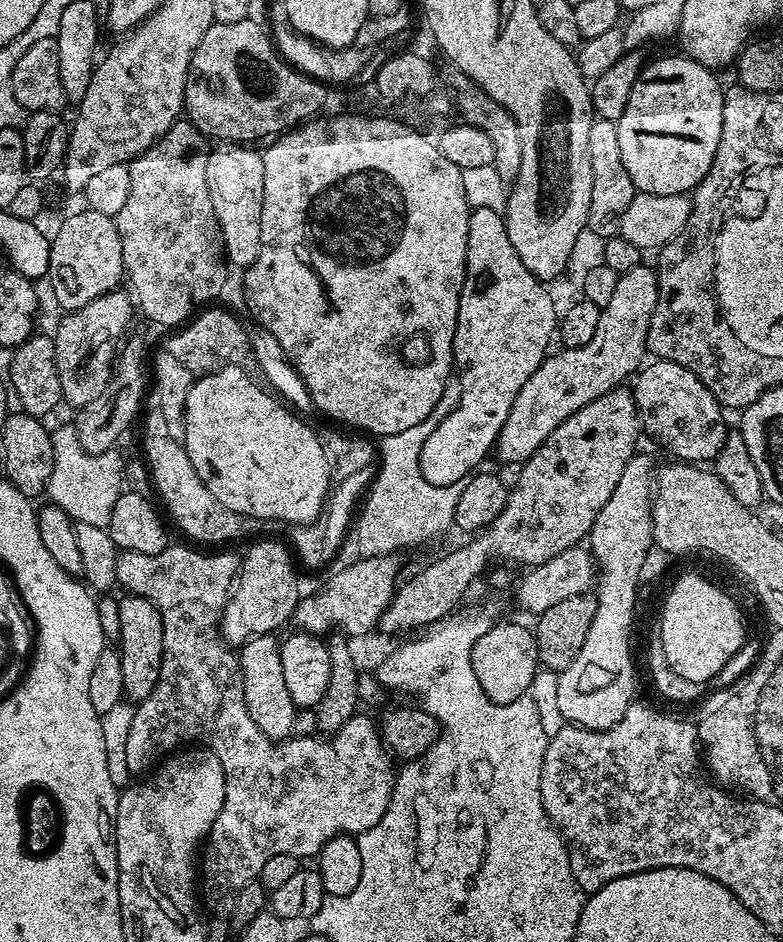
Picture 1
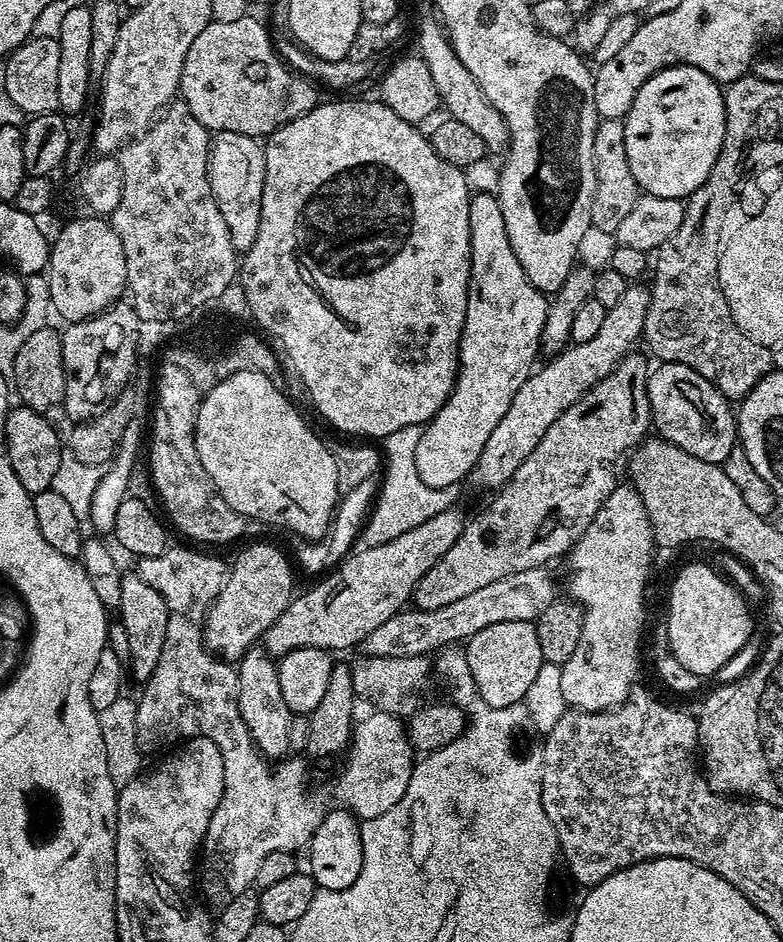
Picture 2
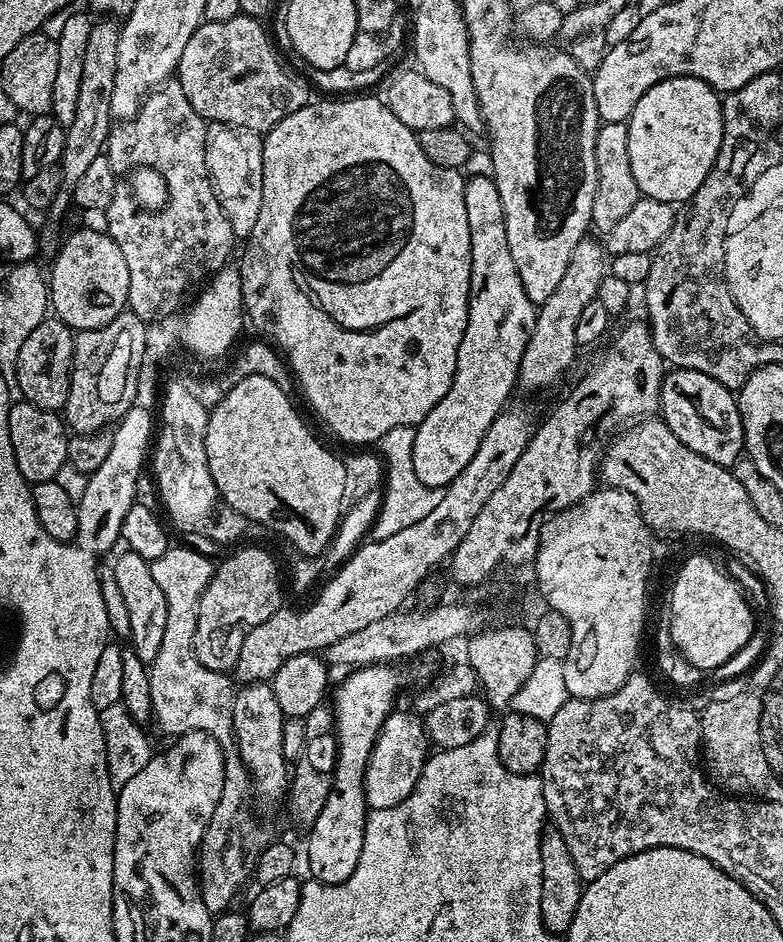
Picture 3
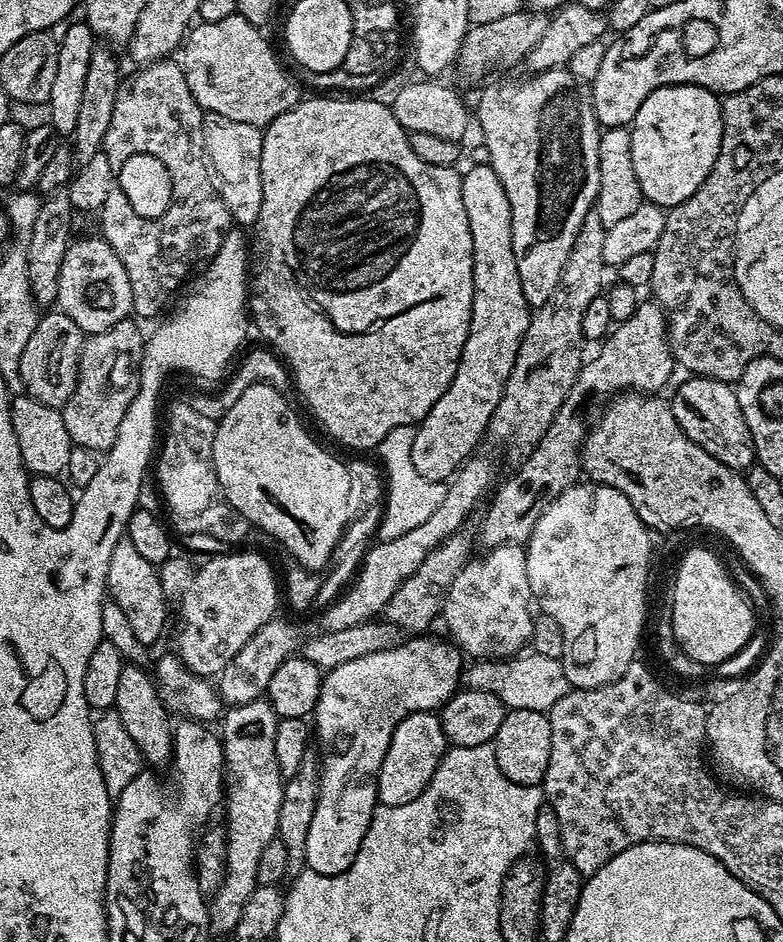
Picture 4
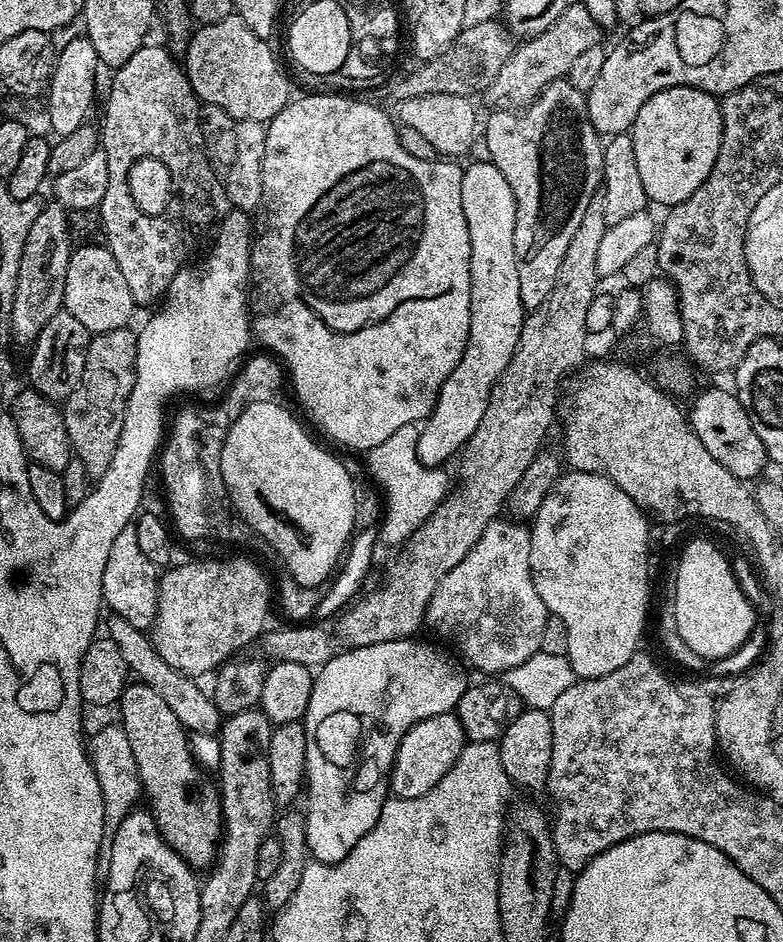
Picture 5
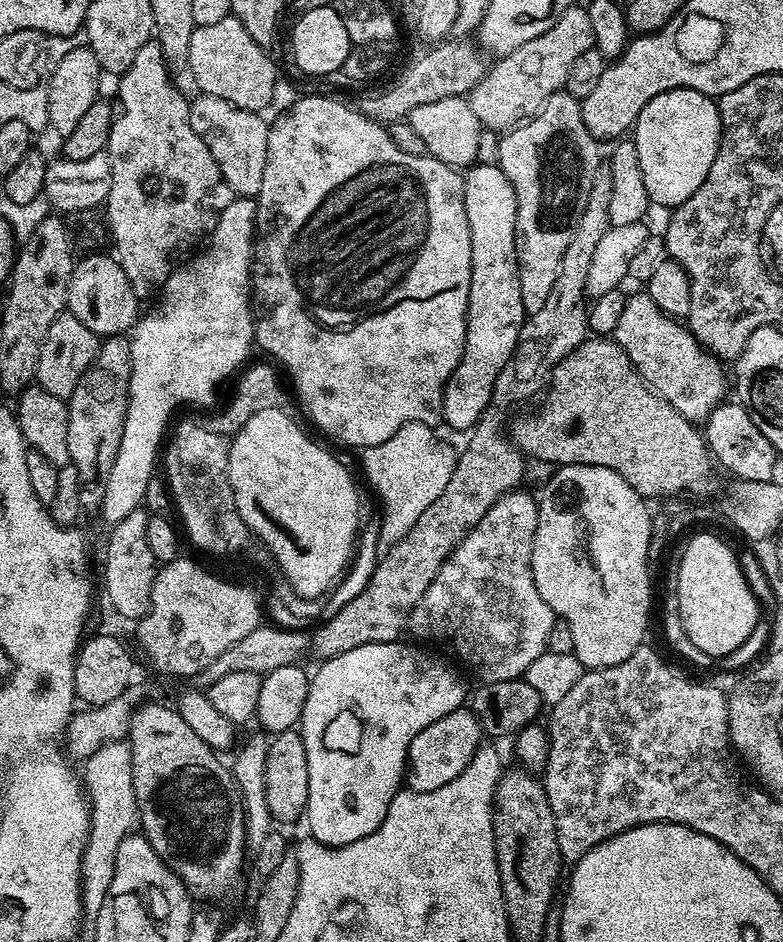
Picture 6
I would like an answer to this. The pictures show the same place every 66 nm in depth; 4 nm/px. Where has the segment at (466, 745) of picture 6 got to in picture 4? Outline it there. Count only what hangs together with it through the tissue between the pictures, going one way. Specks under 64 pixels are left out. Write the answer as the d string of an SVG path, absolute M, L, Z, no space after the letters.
M435 711L410 713L394 730L376 775L376 799L383 807L406 806L426 788L450 745L444 724Z

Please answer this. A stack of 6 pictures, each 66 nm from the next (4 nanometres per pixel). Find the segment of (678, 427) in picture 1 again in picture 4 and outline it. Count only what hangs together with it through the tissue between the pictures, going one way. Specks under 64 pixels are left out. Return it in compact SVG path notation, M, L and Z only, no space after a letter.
M689 375L670 396L672 413L678 418L678 426L706 454L718 458L726 466L737 470L747 470L757 463L754 442L750 438L750 426L746 426L746 418L742 414L742 406L738 406L736 389L732 384L724 384L720 380L711 380L708 376Z

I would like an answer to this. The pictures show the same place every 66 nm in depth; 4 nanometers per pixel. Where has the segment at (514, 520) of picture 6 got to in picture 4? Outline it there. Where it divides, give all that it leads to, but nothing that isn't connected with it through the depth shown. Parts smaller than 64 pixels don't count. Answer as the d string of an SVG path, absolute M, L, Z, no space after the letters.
M499 544L496 548L487 549L483 554L485 556L477 555L469 560L468 565L454 578L454 582L450 582L448 593L444 596L442 621L444 620L449 634L452 635L448 635L451 643L465 657L480 660L512 658L523 649L520 647L523 644L525 647L532 638L534 601L530 590L530 578L526 574L526 554L519 544Z

